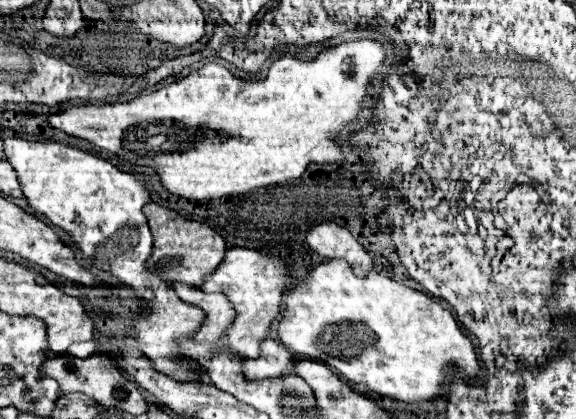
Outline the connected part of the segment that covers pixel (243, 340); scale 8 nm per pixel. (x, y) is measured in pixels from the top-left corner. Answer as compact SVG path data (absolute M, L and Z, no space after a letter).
M230 248L224 256L224 260L218 264L216 272L208 274L204 278L204 284L200 286L202 292L220 292L224 294L232 306L234 306L234 320L226 328L226 332L220 336L216 350L226 352L232 350L242 358L258 358L260 356L260 342L268 336L270 322L278 316L282 296L284 296L284 286L286 280L290 280L288 270L284 260L278 256L262 254L258 250L250 248Z

